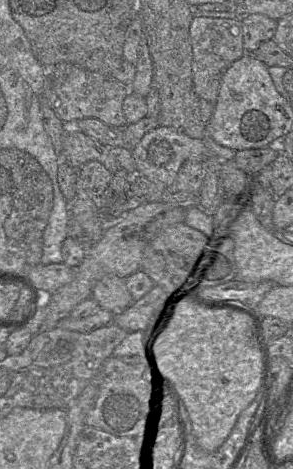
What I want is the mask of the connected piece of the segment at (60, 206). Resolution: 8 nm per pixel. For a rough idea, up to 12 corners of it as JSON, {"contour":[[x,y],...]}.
{"contour":[[56,178],[42,236],[42,265],[63,263],[70,206]]}

